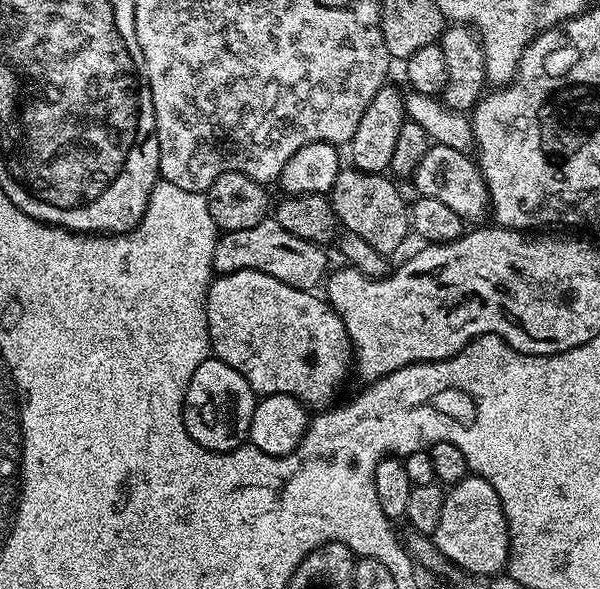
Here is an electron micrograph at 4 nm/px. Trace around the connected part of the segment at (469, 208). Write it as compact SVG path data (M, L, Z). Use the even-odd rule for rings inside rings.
M436 143L430 144L423 159L419 159L417 170L413 172L411 178L411 184L418 189L416 192L420 196L439 199L439 203L451 207L451 211L455 211L455 215L459 215L462 222L481 223L484 222L481 221L484 217L490 216L489 188L476 160L469 153L460 153L452 147L443 147Z

